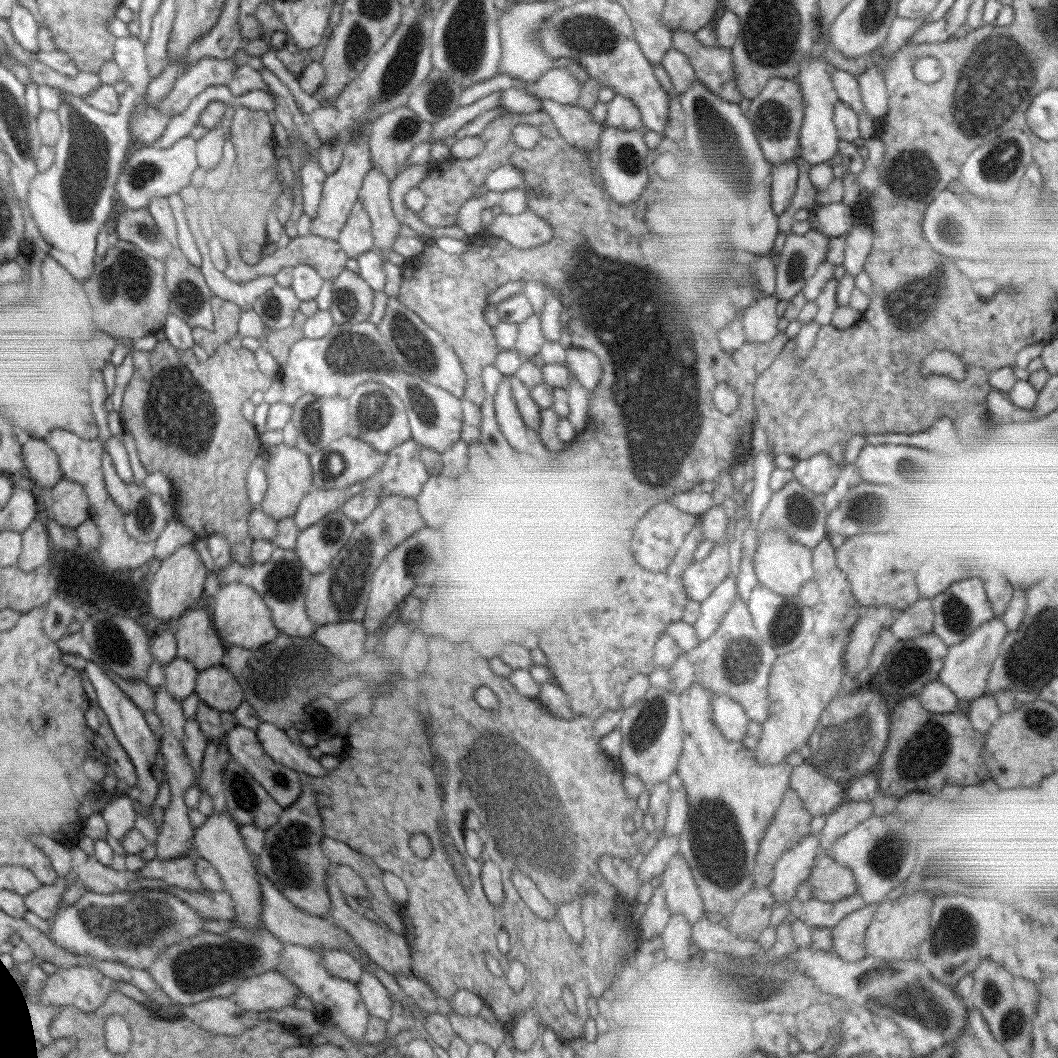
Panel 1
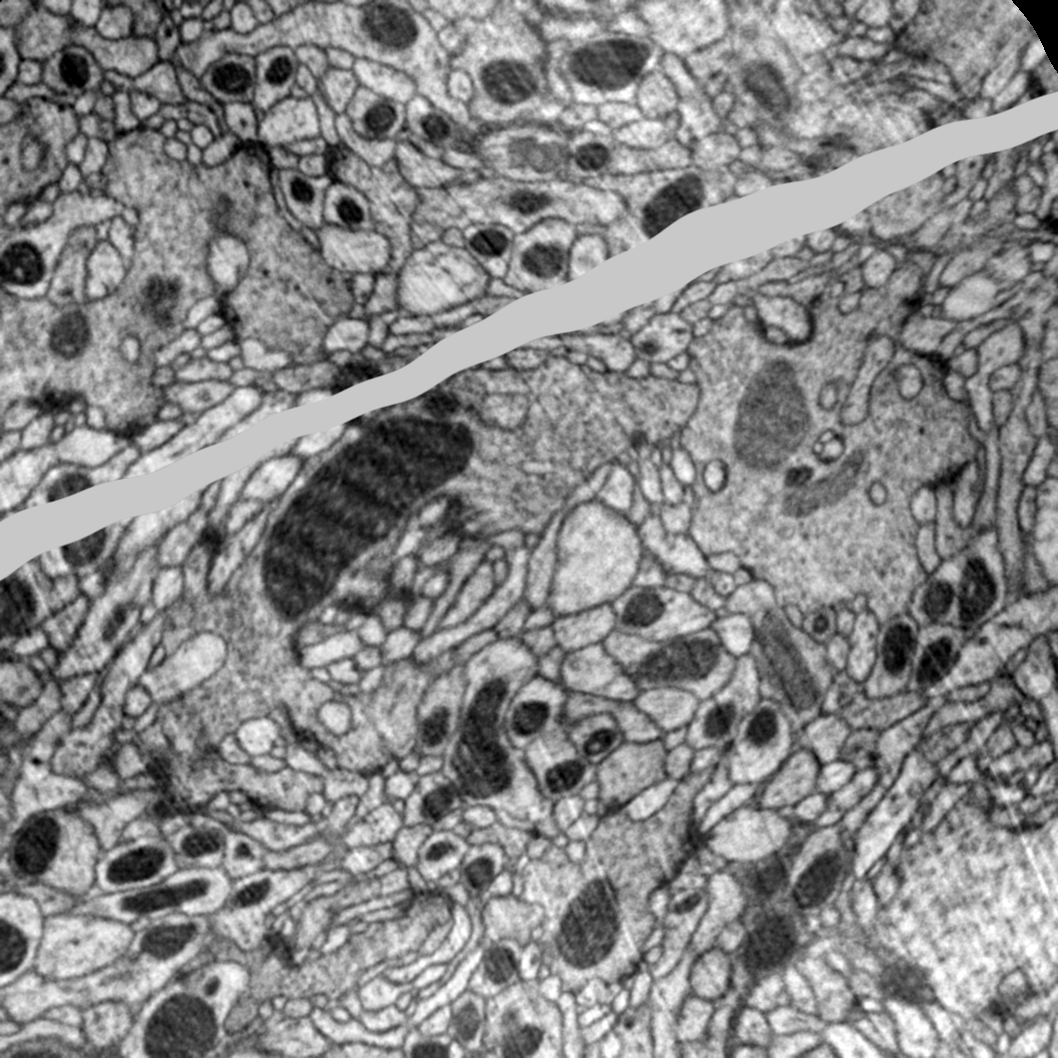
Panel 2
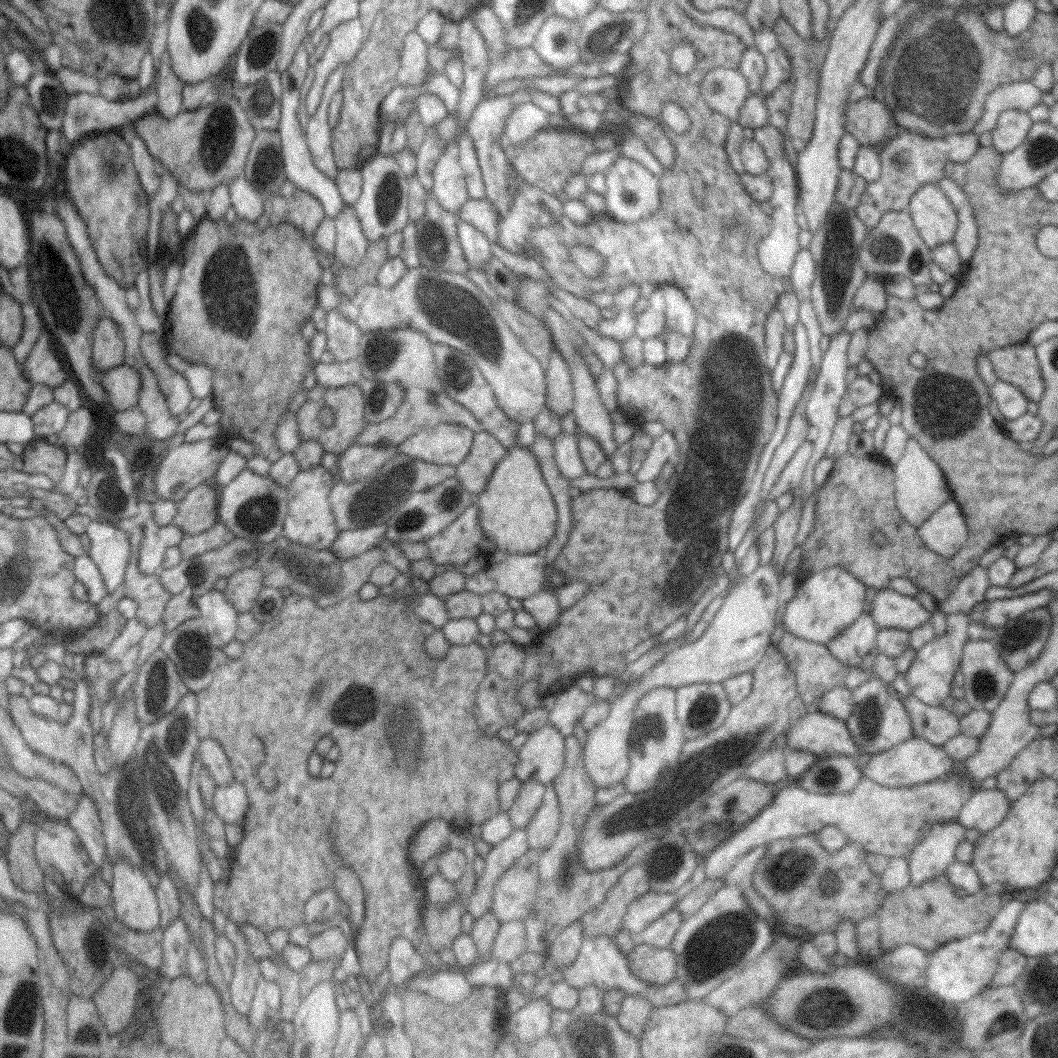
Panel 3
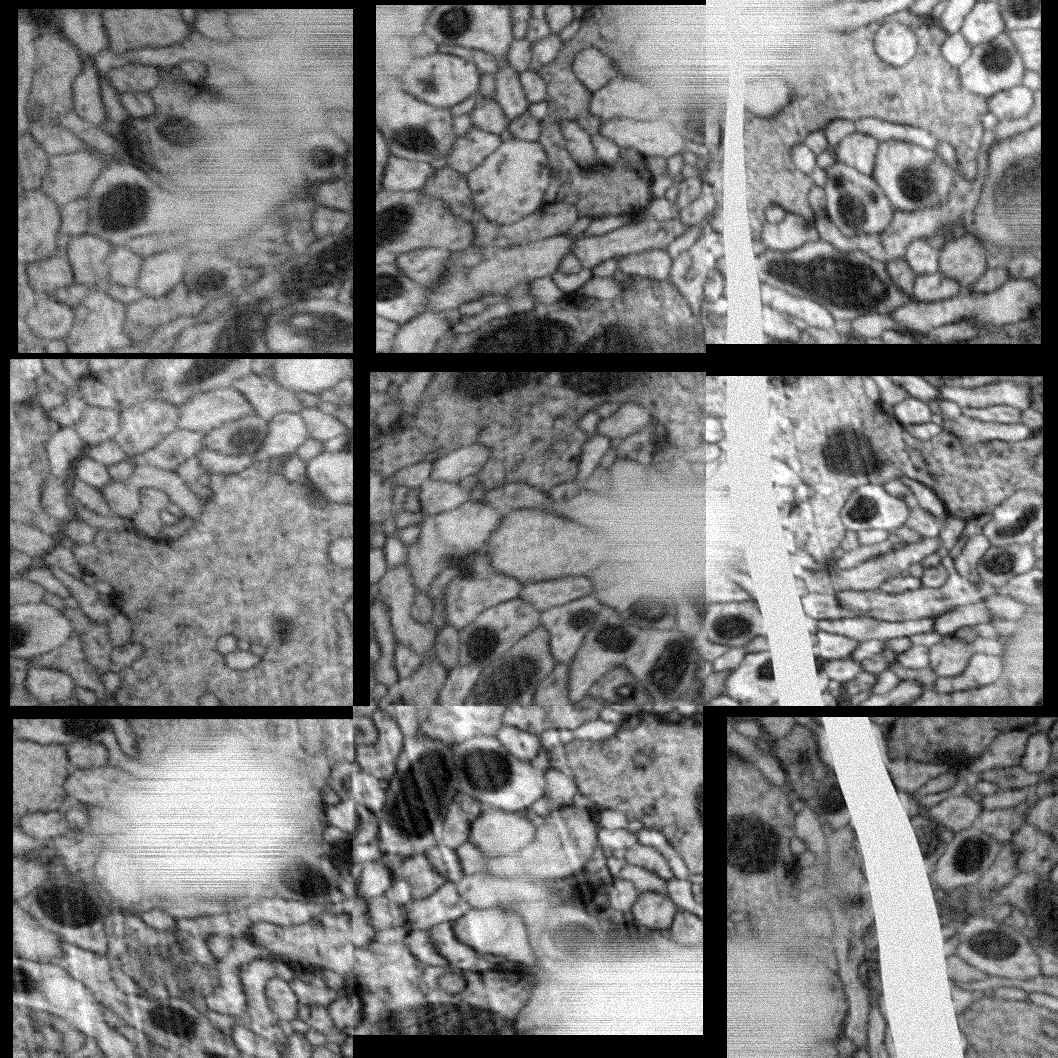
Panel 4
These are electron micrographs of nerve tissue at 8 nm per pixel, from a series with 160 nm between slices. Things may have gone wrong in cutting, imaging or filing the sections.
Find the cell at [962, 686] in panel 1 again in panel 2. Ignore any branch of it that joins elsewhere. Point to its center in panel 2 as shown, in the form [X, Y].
[388, 82]

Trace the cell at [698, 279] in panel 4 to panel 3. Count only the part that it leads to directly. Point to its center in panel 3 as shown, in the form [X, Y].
[821, 406]

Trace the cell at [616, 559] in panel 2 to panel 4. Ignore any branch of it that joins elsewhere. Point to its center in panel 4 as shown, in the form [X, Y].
[523, 542]

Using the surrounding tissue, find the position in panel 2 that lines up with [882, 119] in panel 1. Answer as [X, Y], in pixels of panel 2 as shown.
[28, 399]

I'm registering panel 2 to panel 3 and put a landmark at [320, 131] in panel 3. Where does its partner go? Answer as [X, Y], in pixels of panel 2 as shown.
[445, 942]

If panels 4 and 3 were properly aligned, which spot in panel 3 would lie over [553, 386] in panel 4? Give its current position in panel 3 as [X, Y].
[672, 540]

